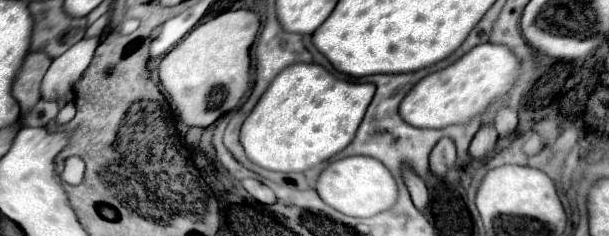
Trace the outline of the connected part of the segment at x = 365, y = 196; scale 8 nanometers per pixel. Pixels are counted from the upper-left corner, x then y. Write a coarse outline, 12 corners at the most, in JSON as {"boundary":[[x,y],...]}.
{"boundary":[[348,156],[318,178],[320,198],[346,216],[370,218],[398,200],[392,172]]}

